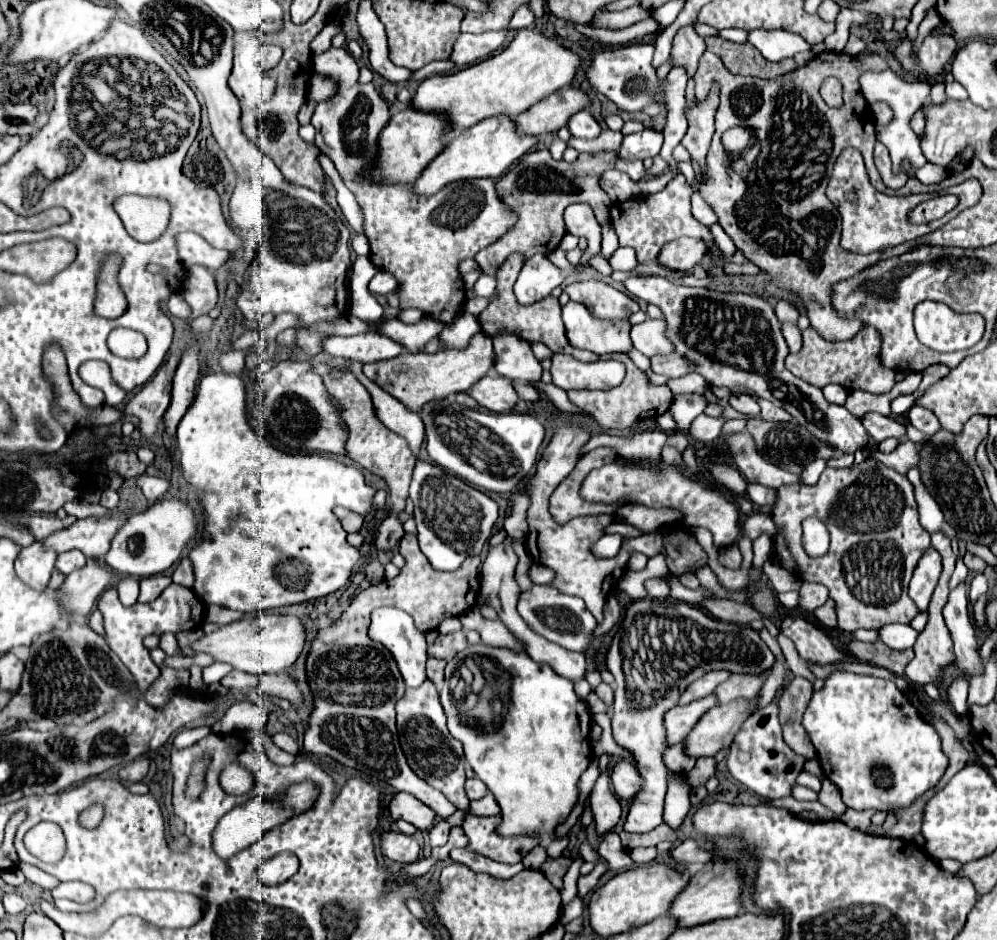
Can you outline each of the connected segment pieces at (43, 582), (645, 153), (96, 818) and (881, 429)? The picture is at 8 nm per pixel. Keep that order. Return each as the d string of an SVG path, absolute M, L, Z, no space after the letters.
M33 542L17 556L15 572L21 580L25 580L25 584L33 588L45 588L55 568L55 560L57 552L53 548L45 548L41 542Z
M645 128L643 132L637 134L627 134L623 138L623 144L619 148L619 156L623 160L645 160L645 158L655 158L663 146L663 134Z
M95 804L95 806L89 806L87 810L83 810L79 818L89 818L89 820L81 820L83 826L87 826L87 828L97 828L99 822L101 822L101 818L103 818L103 814L105 814L103 806L101 806L101 804Z
M869 414L865 416L863 420L863 426L865 430L869 432L869 436L875 440L875 442L881 442L889 436L895 436L895 438L905 438L905 426L901 422L895 422L893 418L889 416L881 416L881 414Z

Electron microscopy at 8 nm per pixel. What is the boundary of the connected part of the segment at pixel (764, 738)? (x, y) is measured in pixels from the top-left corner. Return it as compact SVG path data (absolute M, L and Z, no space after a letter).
M771 702L769 706L757 710L751 714L745 724L741 726L739 734L735 736L729 758L727 758L727 768L735 780L739 780L745 788L753 790L755 794L763 798L783 798L789 796L791 786L795 784L795 778L799 776L803 768L805 758L797 756L783 740L781 736L781 726L777 720L777 704Z

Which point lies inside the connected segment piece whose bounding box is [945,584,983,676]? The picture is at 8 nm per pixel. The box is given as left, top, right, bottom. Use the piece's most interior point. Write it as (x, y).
(963, 632)

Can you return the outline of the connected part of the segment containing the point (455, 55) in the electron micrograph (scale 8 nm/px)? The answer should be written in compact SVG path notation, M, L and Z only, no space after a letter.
M505 30L479 34L479 36L475 36L475 34L459 34L449 60L455 66L467 66L467 64L485 60L487 56L495 54L501 48L501 44L505 42L505 36L507 36Z

